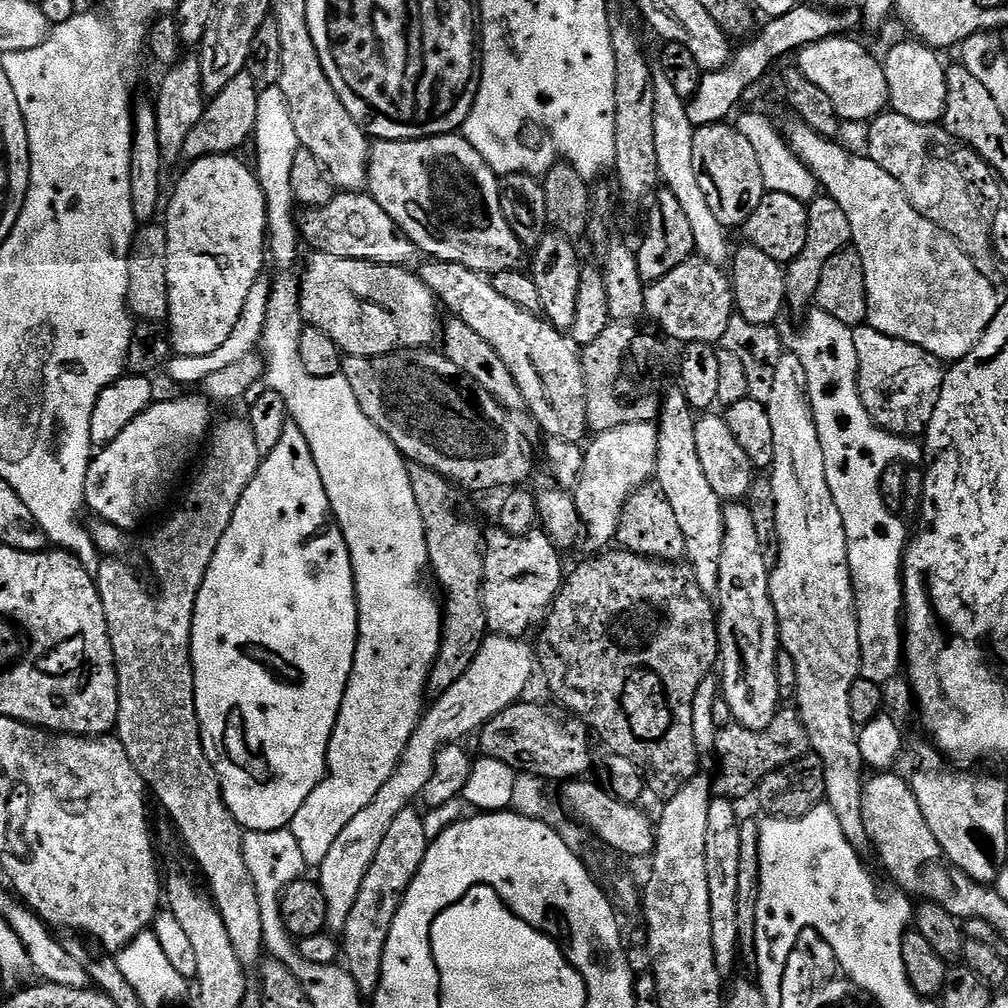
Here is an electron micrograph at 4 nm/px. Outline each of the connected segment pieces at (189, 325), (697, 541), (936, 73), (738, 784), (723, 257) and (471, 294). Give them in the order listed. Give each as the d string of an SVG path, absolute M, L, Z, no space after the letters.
M229 154L191 161L168 204L166 278L169 282L169 314L166 327L172 351L177 357L210 355L218 350L233 333L250 290L266 268L268 206L260 179L240 158L239 155Z
M679 390L665 391L662 396L660 415L658 417L658 458L656 459L655 483L666 494L670 506L678 518L678 526L682 529L682 538L686 538L686 564L691 568L698 586L702 586L709 598L715 597L718 590L718 566L722 563L722 538L724 537L724 504L714 494L710 482L706 482L706 473L702 470L702 462L698 462L698 446L694 443L697 413L690 406L684 393Z
M911 42L912 44L896 44L888 52L888 57L883 57L884 73L888 83L888 99L891 111L902 114L914 122L923 124L940 124L946 110L946 94L948 93L948 74L946 64L939 60L937 53L926 44Z
M789 706L777 712L774 722L764 732L746 730L738 723L730 722L719 729L716 738L715 759L720 759L720 773L714 776L714 792L717 797L737 798L748 796L759 789L760 784L774 770L809 755L808 731L800 721L799 711Z
M657 71L654 75L654 143L658 149L658 170L663 187L668 188L678 198L678 203L682 206L682 211L686 213L686 218L690 221L694 233L694 246L696 247L695 255L701 256L702 259L708 260L712 264L721 266L727 265L730 260L730 248L728 252L729 233L714 218L714 210L710 210L710 202L706 202L706 194L702 194L702 189L698 186L698 178L694 175L694 134L696 129L693 128L690 118L688 117L688 105L679 94L670 86L666 74Z
M442 260L424 263L428 264L418 268L421 282L433 292L445 309L448 307L452 311L449 313L455 319L466 322L470 330L475 330L482 339L490 342L490 346L494 346L494 350L498 350L498 358L502 358L502 362L506 362L506 367L510 369L510 374L514 374L514 382L518 382L524 407L529 413L532 411L537 426L546 435L552 436L553 441L564 440L567 444L580 444L583 436L589 435L590 429L586 418L586 382L577 345L573 344L561 329L554 327L547 320L520 309L507 298L502 298L487 275L470 270L461 264L445 264Z

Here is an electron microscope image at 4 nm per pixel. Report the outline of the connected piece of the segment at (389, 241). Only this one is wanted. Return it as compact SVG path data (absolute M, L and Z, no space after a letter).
M341 191L326 206L305 211L298 223L303 243L307 247L309 244L312 252L334 254L334 258L401 266L411 265L411 260L418 256L418 249L400 231L394 218L390 218L390 214L386 214L386 210L382 210L382 206L374 202L371 194L363 191Z

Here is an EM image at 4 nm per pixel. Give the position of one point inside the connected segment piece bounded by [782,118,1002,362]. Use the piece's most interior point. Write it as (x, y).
(921, 287)

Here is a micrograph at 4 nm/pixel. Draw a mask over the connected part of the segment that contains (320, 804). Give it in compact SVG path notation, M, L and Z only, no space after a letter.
M292 274L275 277L269 296L265 330L260 343L265 359L263 383L269 391L282 394L289 417L300 427L302 434L306 434L306 442L310 442L314 466L318 466L318 474L322 474L322 486L326 486L332 519L340 527L350 552L358 602L358 642L354 666L348 679L348 688L336 703L338 711L327 744L326 770L320 784L302 804L288 827L298 842L305 865L318 868L346 824L372 803L386 784L425 713L428 675L440 649L442 608L437 597L435 600L424 585L424 572L426 576L429 571L426 530L414 498L414 486L410 486L408 464L394 442L390 442L390 438L386 438L386 434L382 434L382 430L378 430L378 426L374 426L374 422L362 414L362 406L358 406L358 398L354 398L354 390L350 390L350 382L346 382L342 374L314 378L307 373L299 353L306 327L300 312L300 282L295 275L288 275Z

